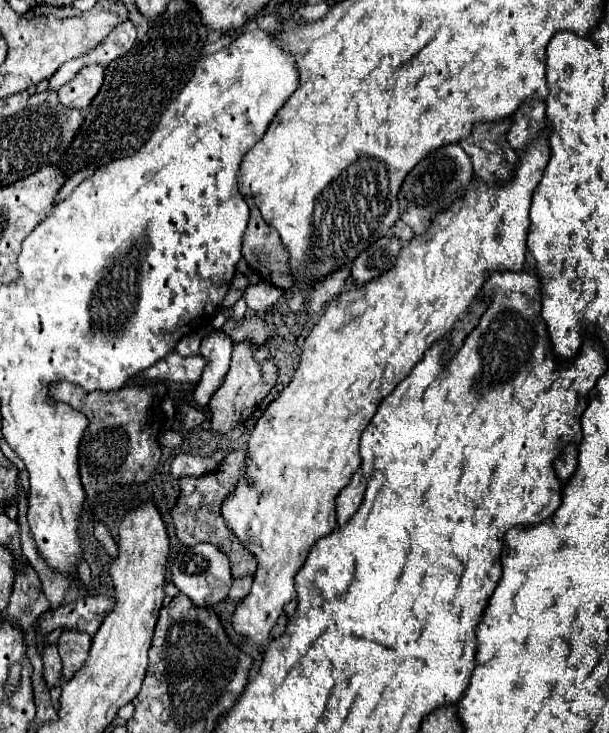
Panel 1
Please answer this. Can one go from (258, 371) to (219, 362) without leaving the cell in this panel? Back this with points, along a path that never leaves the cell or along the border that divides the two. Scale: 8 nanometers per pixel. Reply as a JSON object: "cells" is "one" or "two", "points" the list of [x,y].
{"cells":"two","points":[[207,408],[213,394],[223,383],[223,378],[230,368],[234,343]]}

